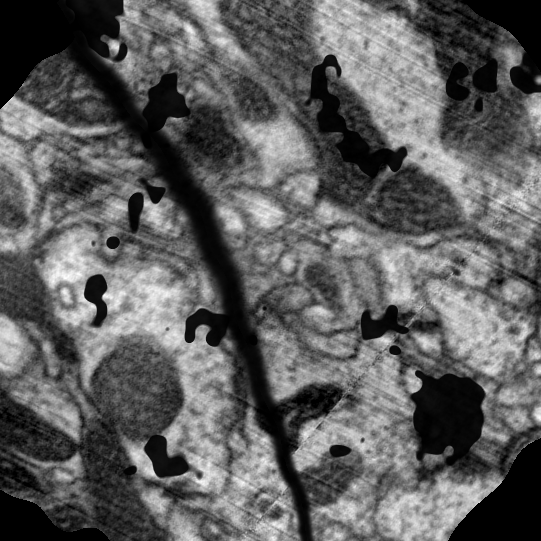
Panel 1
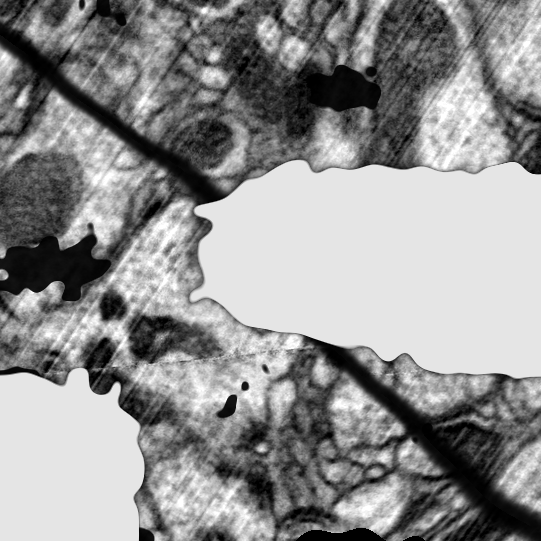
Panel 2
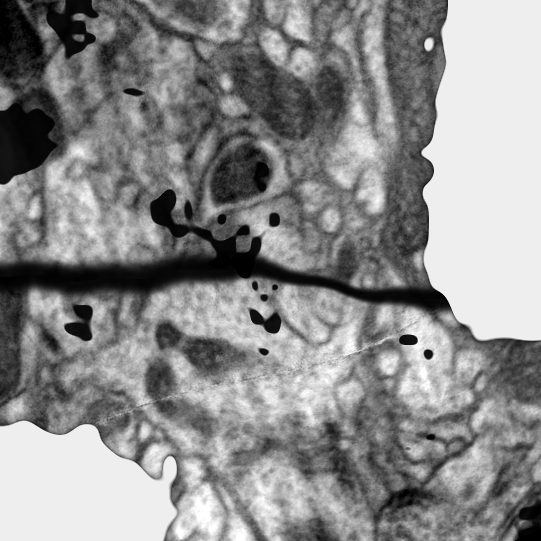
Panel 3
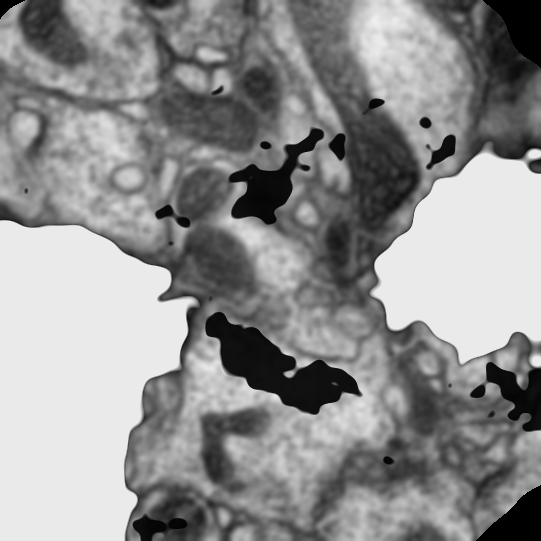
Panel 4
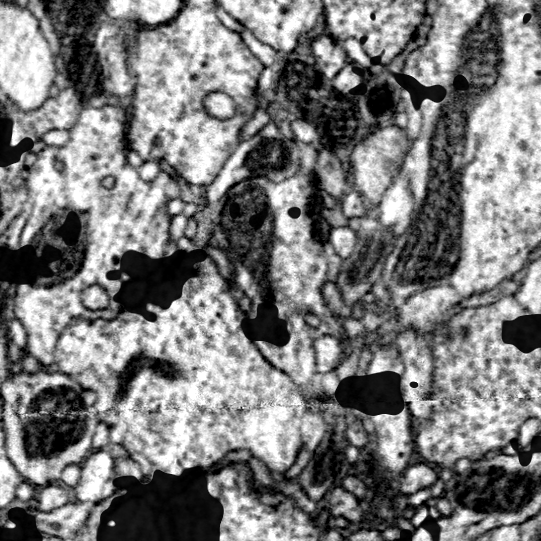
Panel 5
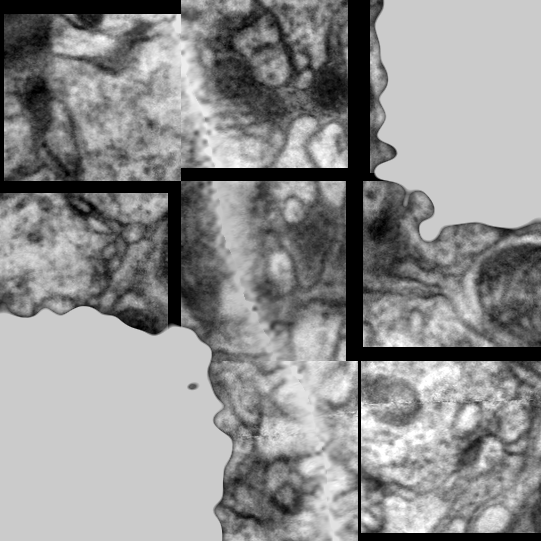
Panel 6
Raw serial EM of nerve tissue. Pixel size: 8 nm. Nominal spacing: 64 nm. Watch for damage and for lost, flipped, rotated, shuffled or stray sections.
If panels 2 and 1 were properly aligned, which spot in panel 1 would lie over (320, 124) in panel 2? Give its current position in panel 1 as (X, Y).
(239, 132)

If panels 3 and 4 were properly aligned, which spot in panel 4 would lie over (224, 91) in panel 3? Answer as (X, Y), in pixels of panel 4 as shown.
(164, 137)

